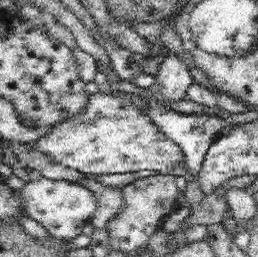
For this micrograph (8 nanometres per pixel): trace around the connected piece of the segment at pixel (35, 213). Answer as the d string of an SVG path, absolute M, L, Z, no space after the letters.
M42 177L38 181L28 181L17 192L21 202L21 212L24 216L31 217L41 223L49 235L58 239L74 239L83 233L83 223L90 219L96 210L94 194L78 184L66 180L55 180Z

